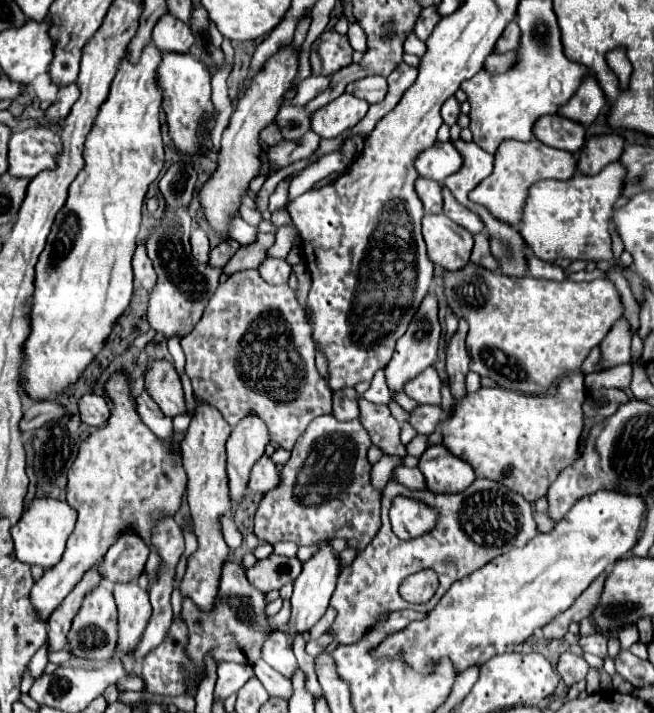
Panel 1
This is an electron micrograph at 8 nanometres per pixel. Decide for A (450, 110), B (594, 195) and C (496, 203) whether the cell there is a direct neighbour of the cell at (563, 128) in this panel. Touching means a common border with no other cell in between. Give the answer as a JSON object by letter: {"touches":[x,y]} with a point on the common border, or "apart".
{"A":"apart","B":"apart","C":{"touches":[554,147]}}

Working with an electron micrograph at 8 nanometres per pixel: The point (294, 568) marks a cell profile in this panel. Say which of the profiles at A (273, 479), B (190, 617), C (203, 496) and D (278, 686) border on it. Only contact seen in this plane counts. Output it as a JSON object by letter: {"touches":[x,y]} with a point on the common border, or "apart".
{"A":"apart","B":{"touches":[253,584]},"C":"apart","D":"apart"}

